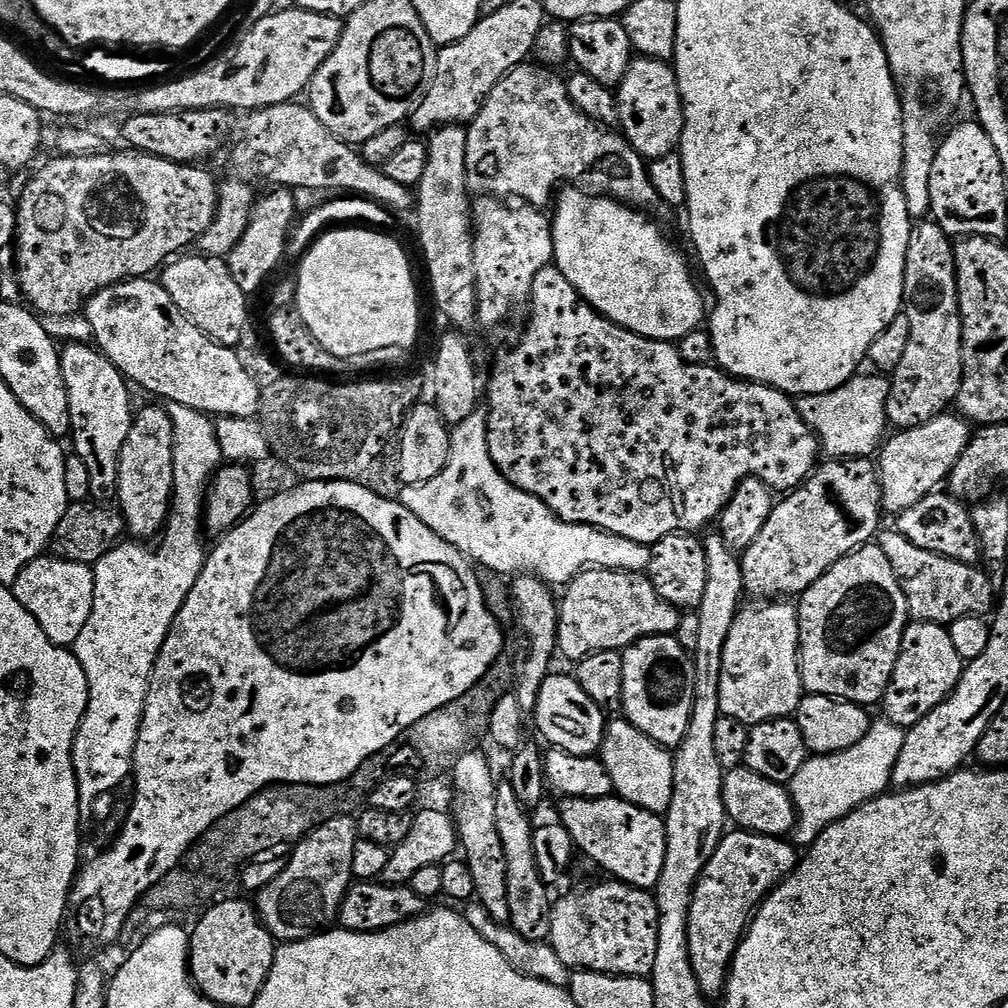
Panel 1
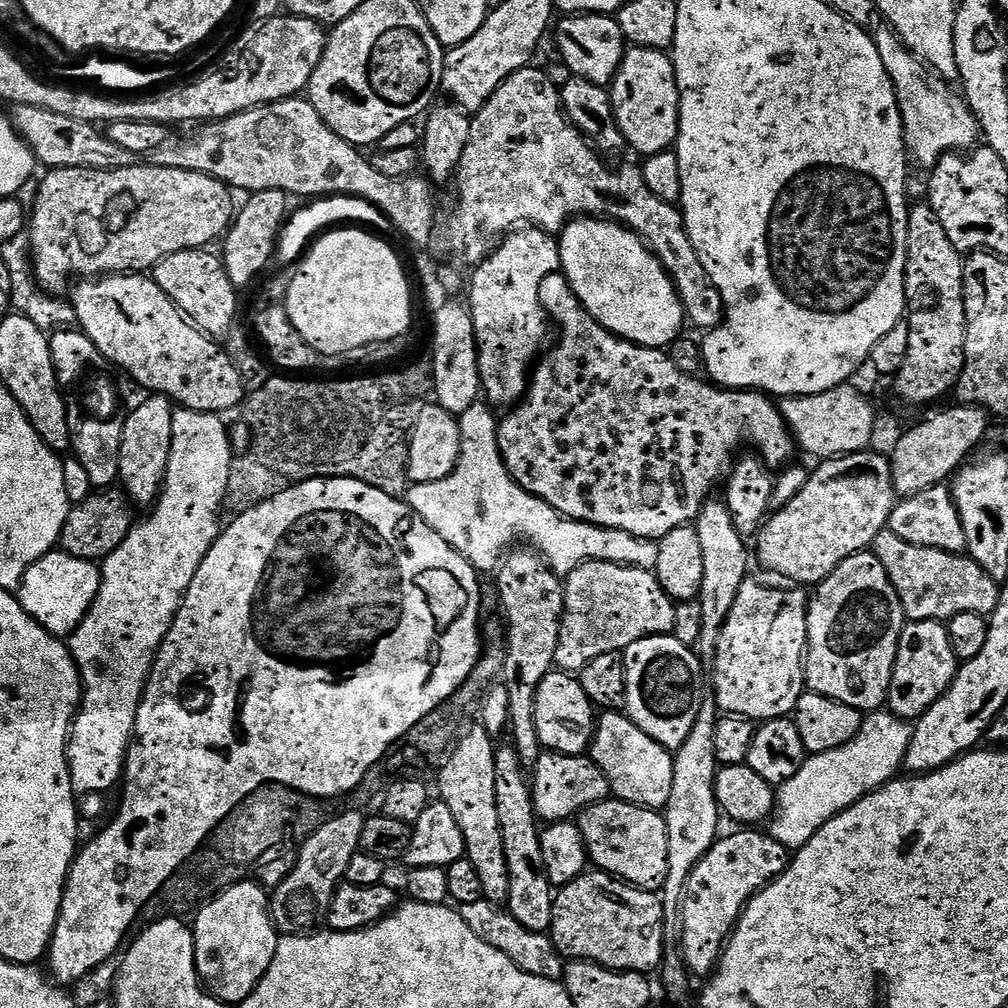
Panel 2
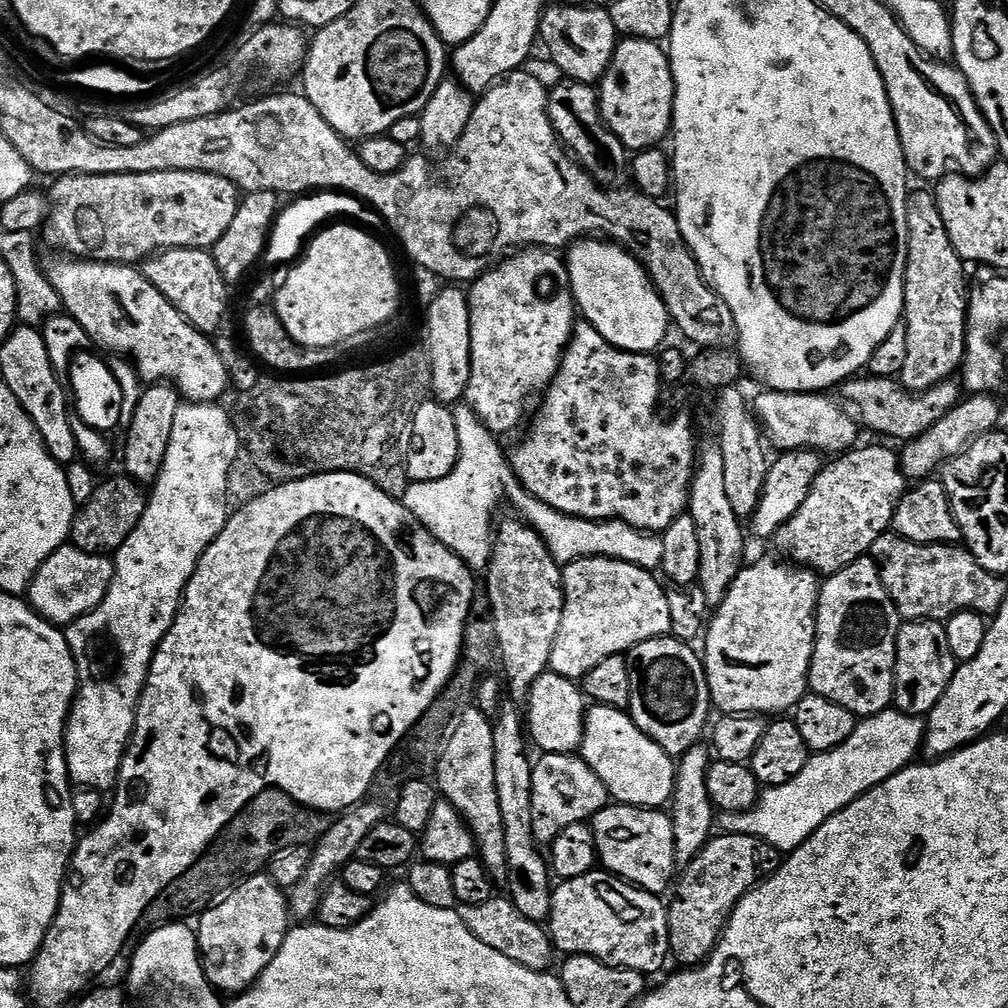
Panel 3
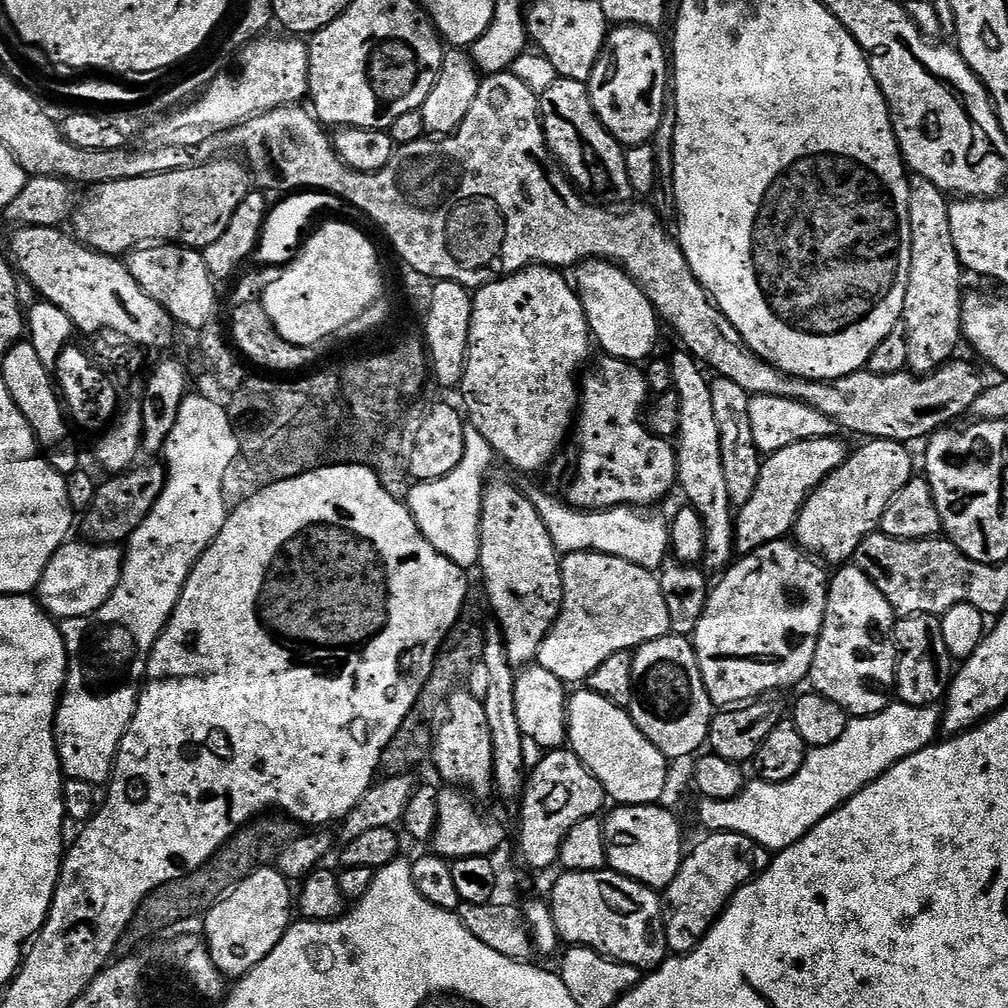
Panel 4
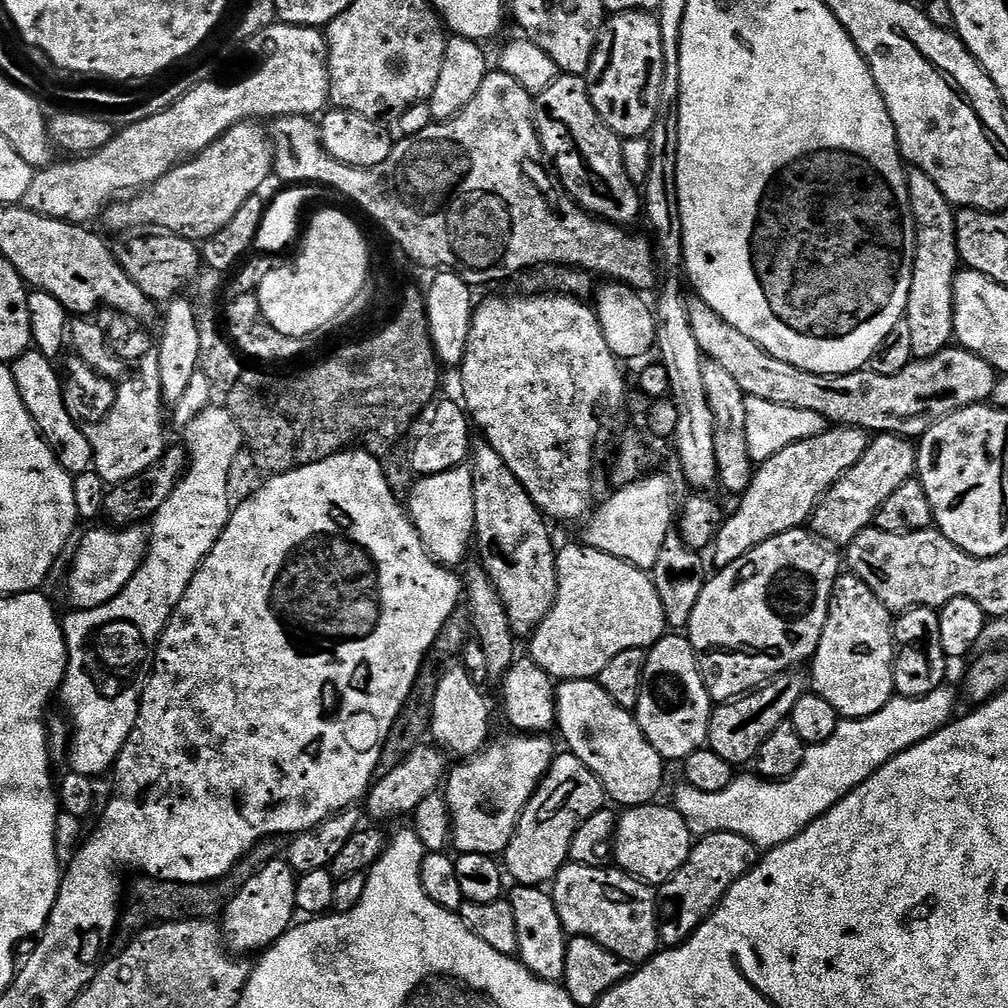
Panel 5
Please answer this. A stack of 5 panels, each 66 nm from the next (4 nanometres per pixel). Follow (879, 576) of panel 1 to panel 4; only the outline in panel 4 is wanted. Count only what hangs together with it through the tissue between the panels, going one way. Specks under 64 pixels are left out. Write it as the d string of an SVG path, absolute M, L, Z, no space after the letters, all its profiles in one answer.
M844 566L837 572L840 573L833 575L828 585L826 614L814 654L810 684L813 684L811 687L821 696L844 708L849 717L876 716L883 708L888 707L896 687L898 649L893 636L898 617L890 602L882 598L882 590L878 590L878 586L874 586L874 582L870 582L870 578L866 578L860 568Z

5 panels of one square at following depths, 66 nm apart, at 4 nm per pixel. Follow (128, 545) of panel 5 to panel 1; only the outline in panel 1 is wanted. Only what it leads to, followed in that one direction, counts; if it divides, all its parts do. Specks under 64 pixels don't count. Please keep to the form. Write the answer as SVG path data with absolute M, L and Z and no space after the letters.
M45 554L34 562L30 562L10 586L14 598L34 614L38 626L60 648L75 645L78 634L82 634L82 626L86 626L86 618L90 618L90 610L94 606L94 574L93 565L82 562L62 560L55 554Z

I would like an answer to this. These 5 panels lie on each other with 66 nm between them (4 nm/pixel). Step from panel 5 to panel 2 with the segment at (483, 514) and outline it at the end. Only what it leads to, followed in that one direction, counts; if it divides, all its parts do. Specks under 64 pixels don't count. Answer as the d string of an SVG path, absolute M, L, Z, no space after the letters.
M527 546L509 551L495 569L495 576L496 592L500 595L500 604L504 607L504 620L508 623L508 648L506 644L502 652L502 682L506 686L506 694L510 694L510 740L525 769L531 770L535 768L542 751L536 729L536 691L542 678L546 678L548 673L553 671L556 663L560 623L564 617L564 585L561 577L548 567L544 557Z

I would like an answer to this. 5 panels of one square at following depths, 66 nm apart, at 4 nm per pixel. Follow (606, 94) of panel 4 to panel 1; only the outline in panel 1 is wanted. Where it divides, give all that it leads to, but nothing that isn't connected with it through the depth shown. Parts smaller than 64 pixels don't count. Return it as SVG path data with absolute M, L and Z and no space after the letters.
M633 59L615 97L616 107L620 109L622 135L645 161L673 155L679 149L684 133L684 103L675 67L669 61Z

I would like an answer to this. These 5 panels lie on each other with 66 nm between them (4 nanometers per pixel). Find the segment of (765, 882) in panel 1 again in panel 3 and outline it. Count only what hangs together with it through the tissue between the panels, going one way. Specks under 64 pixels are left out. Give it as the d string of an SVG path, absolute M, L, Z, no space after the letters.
M737 832L713 835L704 849L691 862L683 865L671 893L672 901L667 901L671 959L676 959L680 966L703 964L719 944L720 933L740 899L761 880L775 874L781 863L779 850L762 838Z

